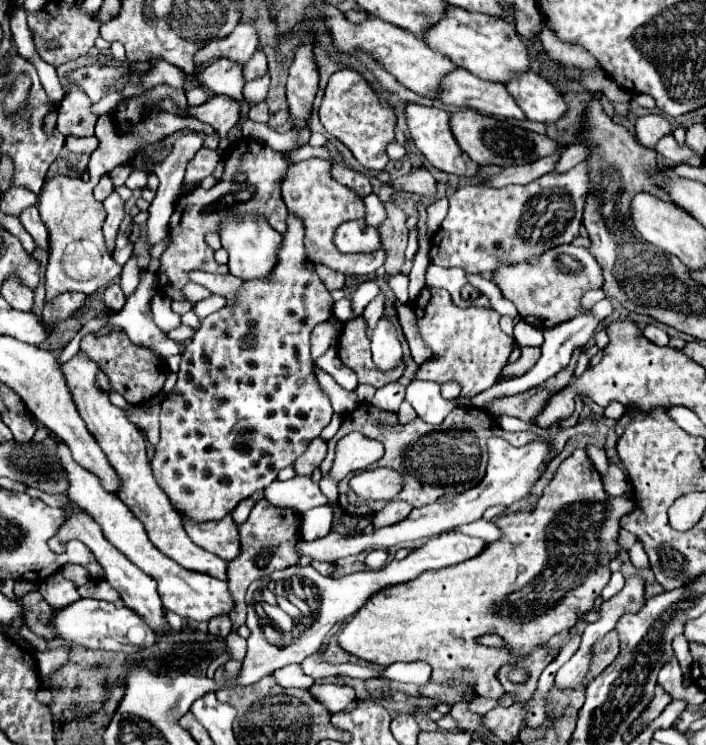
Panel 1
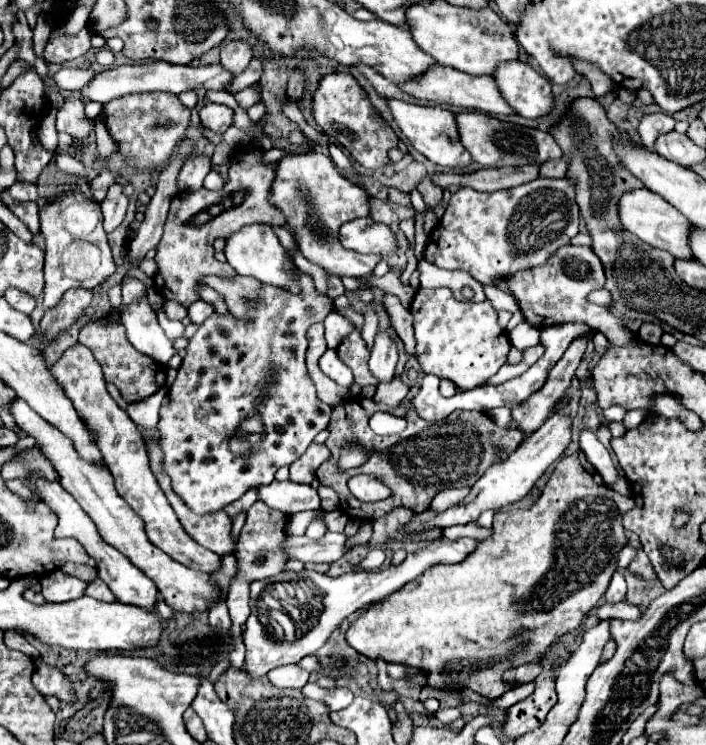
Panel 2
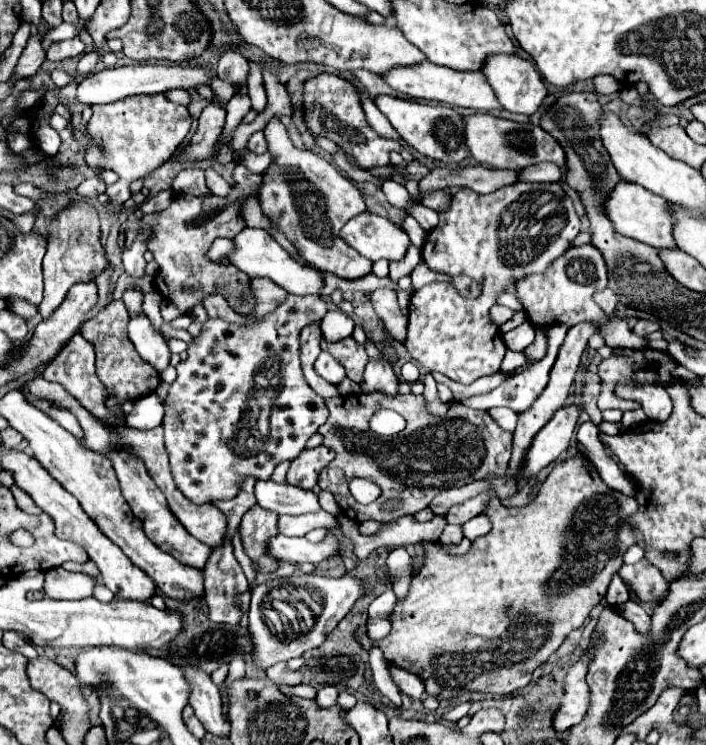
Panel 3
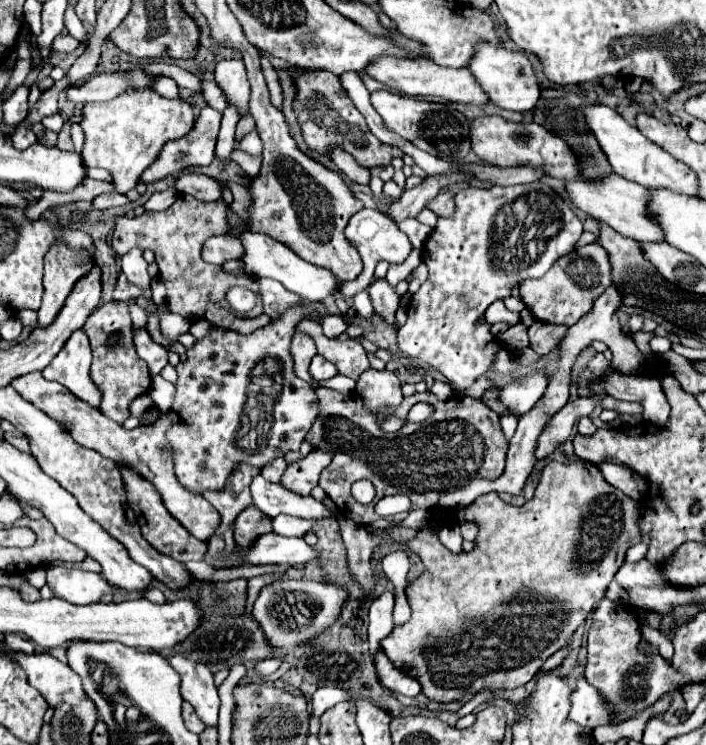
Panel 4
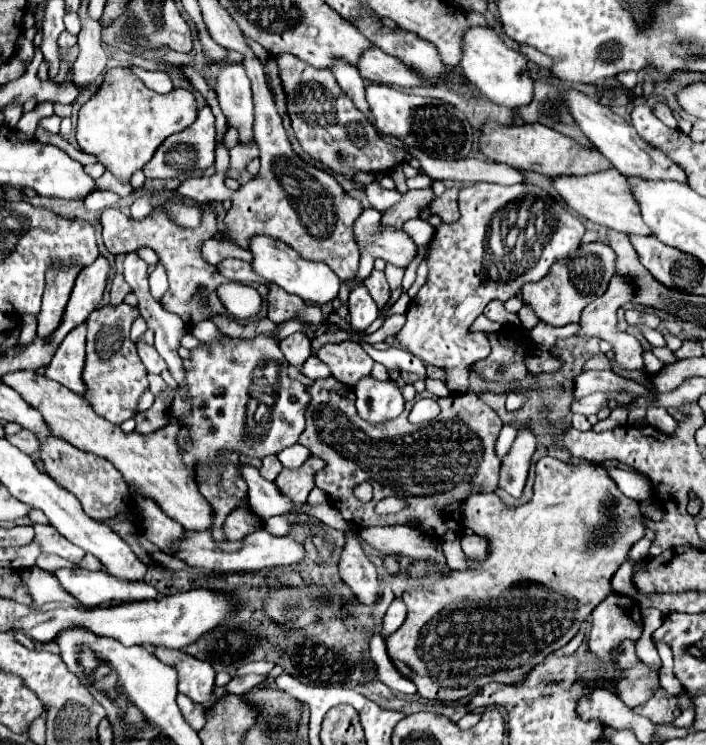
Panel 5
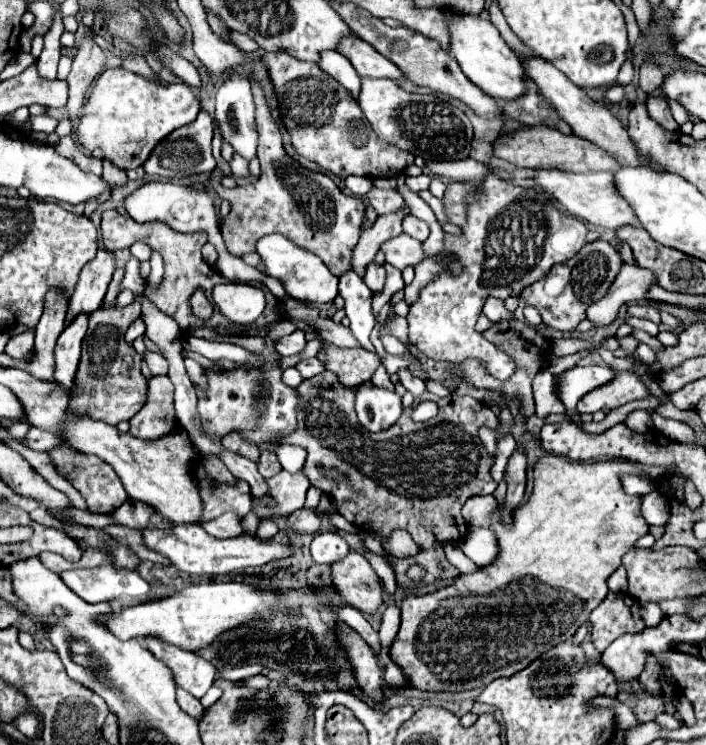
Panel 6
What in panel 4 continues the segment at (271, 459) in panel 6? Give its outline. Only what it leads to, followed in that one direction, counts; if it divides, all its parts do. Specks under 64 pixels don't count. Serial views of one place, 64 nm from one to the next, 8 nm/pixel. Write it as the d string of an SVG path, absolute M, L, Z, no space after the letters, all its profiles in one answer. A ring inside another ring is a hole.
M276 458L276 460L272 460L272 464L266 464L266 466L260 470L260 474L262 474L266 480L270 480L270 482L280 482L280 476L282 476L284 468L286 468L284 458Z

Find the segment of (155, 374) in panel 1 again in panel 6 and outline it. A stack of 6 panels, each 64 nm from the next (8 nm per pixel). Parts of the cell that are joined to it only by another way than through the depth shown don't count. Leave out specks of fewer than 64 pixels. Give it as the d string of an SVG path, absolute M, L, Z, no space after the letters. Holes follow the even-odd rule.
M134 296L134 302L124 306L123 308L106 308L100 307L90 314L90 326L88 332L84 336L84 344L82 344L82 358L76 370L76 382L70 388L70 400L72 404L68 406L68 412L72 408L76 408L76 412L84 412L84 416L92 416L92 420L104 420L106 424L118 424L122 420L130 420L146 402L146 378L140 370L142 366L142 356L126 344L124 340L124 332L126 328L140 318L140 298Z

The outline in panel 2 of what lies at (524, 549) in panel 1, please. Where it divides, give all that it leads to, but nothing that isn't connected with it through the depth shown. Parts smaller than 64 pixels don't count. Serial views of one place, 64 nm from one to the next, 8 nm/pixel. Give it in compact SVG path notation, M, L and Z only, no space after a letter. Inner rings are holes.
M574 452L572 456L562 458L548 484L544 486L540 498L532 504L532 508L528 510L496 510L494 512L494 528L492 528L492 536L484 538L478 542L476 550L466 556L462 562L456 564L436 564L432 568L428 568L424 574L420 574L416 580L404 584L398 592L392 592L390 596L386 596L382 602L374 602L370 604L368 612L364 616L360 616L350 630L346 632L346 640L348 644L368 656L368 658L382 658L386 662L394 662L394 664L404 664L408 668L418 668L426 672L428 678L428 688L436 688L436 690L450 690L450 692L458 692L462 688L470 688L480 696L488 696L488 698L500 698L506 690L516 688L518 682L504 682L504 672L514 670L522 664L528 662L536 662L540 658L546 656L546 652L568 632L580 628L584 616L598 604L598 600L604 596L612 574L616 572L616 562L618 562L618 554L620 550L628 544L626 534L624 534L624 526L622 526L622 516L634 508L634 498L632 496L622 496L618 492L614 492L612 488L608 488L606 484L602 484L600 474L588 464L588 460L584 458L582 452Z

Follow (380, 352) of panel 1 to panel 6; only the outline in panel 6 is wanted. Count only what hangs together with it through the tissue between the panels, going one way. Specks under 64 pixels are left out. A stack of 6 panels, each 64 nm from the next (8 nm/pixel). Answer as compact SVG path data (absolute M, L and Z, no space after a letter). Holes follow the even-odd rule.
M360 388L356 392L356 414L368 432L388 430L402 414L402 400L396 392L382 388Z

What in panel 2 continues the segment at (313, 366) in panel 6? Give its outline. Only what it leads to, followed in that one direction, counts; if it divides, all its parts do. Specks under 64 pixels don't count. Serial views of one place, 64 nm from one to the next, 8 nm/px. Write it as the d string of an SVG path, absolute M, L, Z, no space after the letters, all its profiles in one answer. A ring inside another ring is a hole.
M326 350L324 354L322 354L322 358L320 358L320 370L328 376L328 378L332 378L336 384L340 384L340 386L350 386L352 384L352 372L348 370L348 366L336 356L336 352L334 350Z

